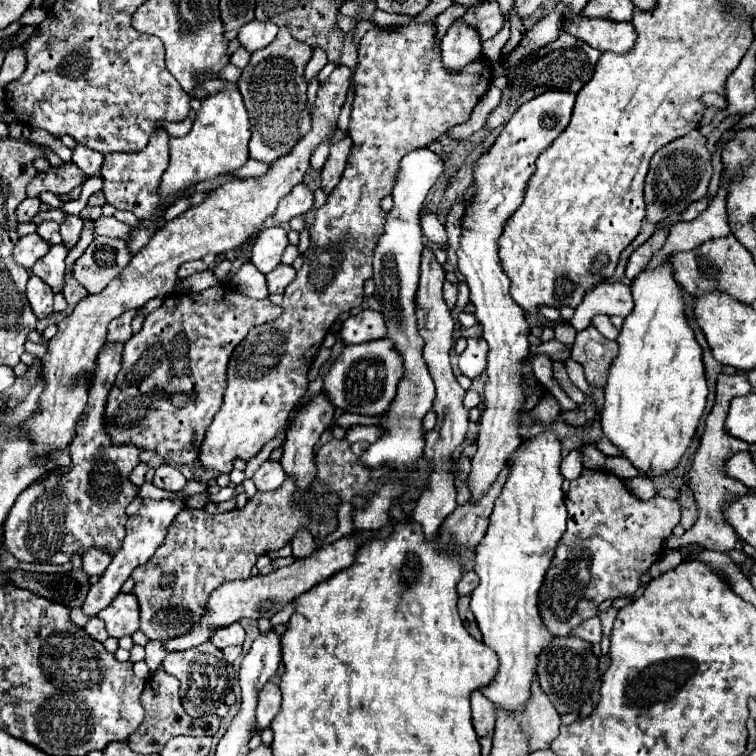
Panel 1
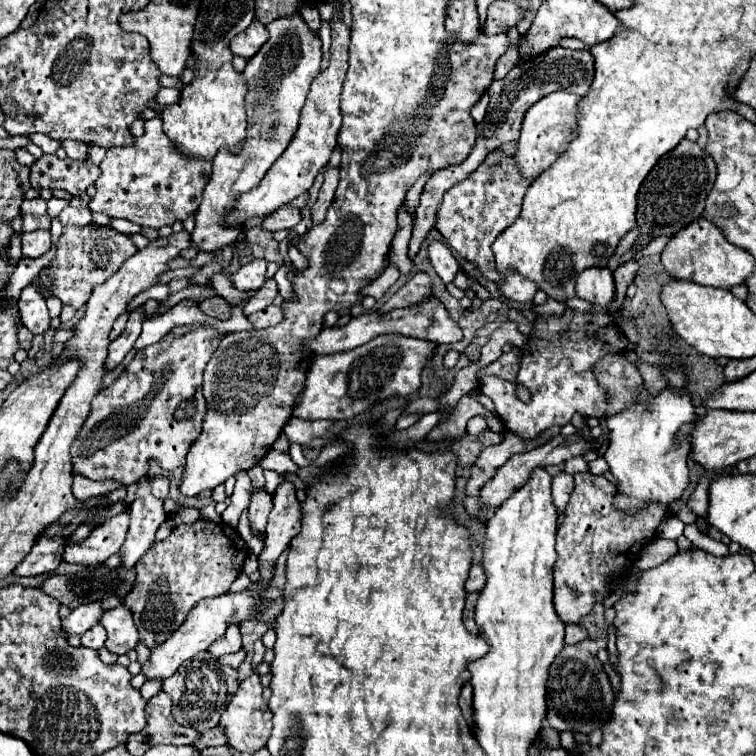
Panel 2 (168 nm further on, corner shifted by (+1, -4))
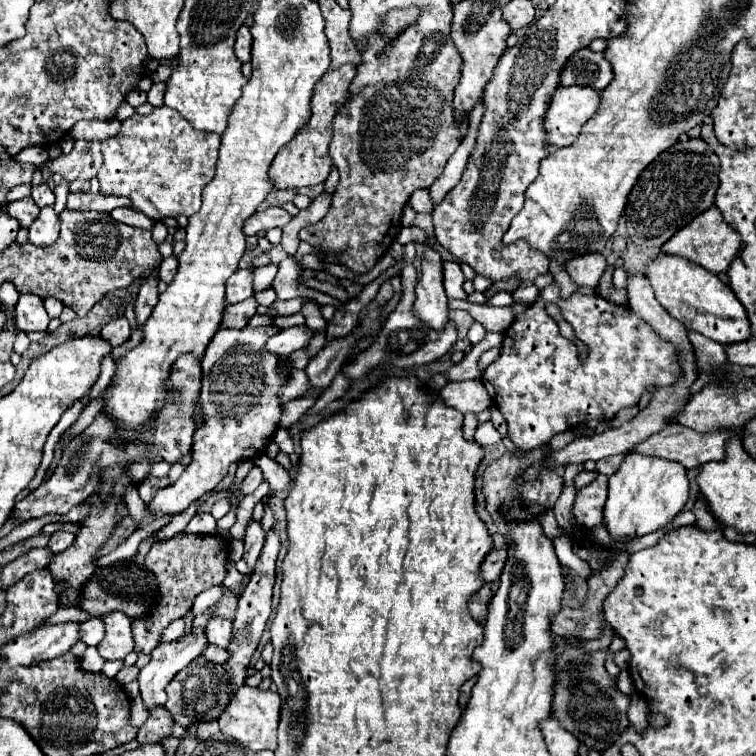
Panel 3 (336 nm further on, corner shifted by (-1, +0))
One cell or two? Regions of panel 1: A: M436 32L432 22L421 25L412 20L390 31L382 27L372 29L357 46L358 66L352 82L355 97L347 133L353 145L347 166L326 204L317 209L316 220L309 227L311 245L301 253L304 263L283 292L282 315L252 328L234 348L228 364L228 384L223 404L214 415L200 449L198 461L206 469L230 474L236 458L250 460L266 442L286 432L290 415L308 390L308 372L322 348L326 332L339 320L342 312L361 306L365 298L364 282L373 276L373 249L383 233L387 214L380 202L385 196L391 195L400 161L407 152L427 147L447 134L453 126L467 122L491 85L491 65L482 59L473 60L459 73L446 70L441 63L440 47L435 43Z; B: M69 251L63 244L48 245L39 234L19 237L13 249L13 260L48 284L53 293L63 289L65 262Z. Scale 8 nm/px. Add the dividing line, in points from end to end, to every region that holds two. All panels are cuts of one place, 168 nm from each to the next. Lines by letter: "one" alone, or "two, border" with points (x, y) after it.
A: one
B: two, border (51, 245), (47, 252), (33, 264), (31, 271)

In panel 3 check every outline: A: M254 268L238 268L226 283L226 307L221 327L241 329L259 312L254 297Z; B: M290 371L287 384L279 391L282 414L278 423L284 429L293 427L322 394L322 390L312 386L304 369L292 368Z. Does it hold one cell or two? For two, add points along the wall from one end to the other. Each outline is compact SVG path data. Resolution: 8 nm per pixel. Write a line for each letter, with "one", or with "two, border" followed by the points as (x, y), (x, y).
A: two, border (253, 296), (250, 295), (245, 299), (226, 305)
B: two, border (317, 396), (307, 394), (282, 403)

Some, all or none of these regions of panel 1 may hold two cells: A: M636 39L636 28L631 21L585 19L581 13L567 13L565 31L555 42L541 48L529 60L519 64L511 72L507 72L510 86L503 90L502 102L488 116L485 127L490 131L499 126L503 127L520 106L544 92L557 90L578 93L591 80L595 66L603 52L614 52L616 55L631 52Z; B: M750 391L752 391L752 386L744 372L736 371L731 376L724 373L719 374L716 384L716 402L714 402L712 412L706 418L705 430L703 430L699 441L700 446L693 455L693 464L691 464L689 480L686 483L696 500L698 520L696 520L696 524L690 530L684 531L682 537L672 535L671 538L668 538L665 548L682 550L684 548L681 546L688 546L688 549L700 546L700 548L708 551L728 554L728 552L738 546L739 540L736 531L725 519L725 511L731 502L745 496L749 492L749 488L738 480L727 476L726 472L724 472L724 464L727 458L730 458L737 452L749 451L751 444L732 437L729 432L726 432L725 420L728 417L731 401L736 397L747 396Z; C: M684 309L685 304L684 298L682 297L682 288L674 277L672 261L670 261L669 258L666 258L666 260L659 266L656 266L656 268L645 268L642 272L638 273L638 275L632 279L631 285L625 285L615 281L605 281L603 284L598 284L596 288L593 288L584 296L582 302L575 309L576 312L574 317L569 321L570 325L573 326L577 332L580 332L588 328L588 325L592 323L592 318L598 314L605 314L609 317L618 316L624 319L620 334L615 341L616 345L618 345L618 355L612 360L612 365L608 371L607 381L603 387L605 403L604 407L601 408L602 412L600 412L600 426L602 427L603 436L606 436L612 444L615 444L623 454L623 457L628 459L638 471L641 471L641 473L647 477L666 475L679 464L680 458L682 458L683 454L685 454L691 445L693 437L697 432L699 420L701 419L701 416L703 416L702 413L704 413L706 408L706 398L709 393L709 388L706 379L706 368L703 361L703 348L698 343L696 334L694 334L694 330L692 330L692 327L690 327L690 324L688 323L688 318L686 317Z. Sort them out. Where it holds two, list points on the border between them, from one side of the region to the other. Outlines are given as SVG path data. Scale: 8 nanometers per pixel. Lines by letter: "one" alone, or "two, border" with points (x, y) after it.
A: two, border (564, 31), (568, 31), (602, 52)
B: one
C: two, border (631, 285), (630, 293), (634, 304), (625, 319)

